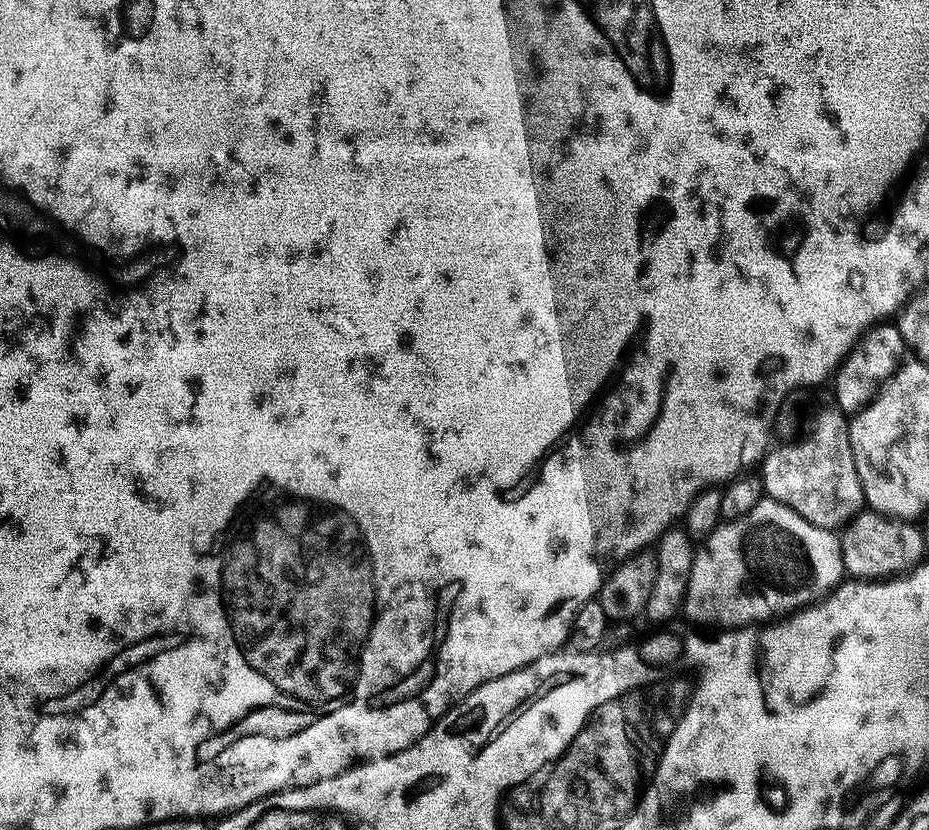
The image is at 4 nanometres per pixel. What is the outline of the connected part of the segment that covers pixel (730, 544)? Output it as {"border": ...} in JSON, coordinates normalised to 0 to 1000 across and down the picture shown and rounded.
{"border":[[[826,600],[807,619],[776,630],[752,657],[745,671],[743,701],[736,717],[735,741],[749,752],[772,752],[775,759],[818,754],[836,745],[851,742],[887,722],[910,698],[904,647],[897,637],[882,636],[844,607]]]}

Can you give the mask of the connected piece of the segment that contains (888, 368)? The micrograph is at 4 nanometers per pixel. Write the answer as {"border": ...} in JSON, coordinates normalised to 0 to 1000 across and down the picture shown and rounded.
{"border":[[[953,388],[931,401],[929,408],[913,425],[913,430],[898,449],[899,490],[910,499],[929,495],[934,487],[942,482],[956,458],[963,452],[974,429],[975,416],[969,396],[963,389]]]}

